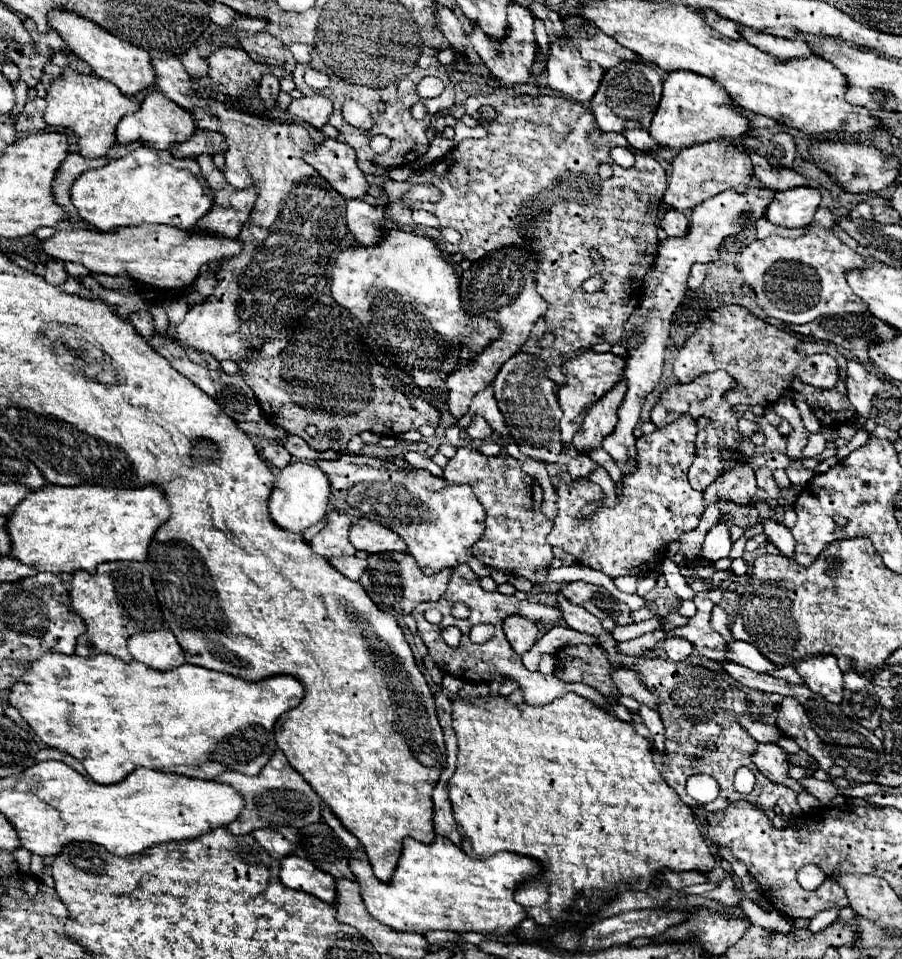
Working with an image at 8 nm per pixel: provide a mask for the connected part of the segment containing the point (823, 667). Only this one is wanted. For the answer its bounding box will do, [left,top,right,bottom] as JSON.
[794,654,842,704]

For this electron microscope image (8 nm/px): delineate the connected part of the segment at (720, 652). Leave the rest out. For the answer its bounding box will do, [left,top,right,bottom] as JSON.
[672,590,728,662]

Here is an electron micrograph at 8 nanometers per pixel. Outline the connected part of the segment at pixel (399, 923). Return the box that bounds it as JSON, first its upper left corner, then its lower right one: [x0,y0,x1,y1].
[350,836,544,936]

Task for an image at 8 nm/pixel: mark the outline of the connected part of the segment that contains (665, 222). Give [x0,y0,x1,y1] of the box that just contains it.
[658,210,688,236]

